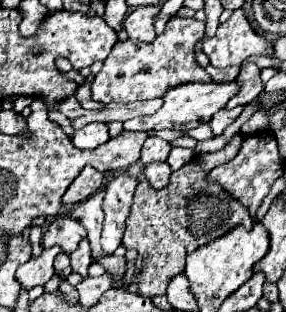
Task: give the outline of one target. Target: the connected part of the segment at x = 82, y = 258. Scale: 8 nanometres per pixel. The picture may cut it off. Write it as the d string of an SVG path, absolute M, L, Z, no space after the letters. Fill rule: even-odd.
M88 239L80 241L78 249L70 253L70 263L72 263L72 271L82 275L82 277L88 277L88 267L92 263L92 251L90 251L90 243Z

